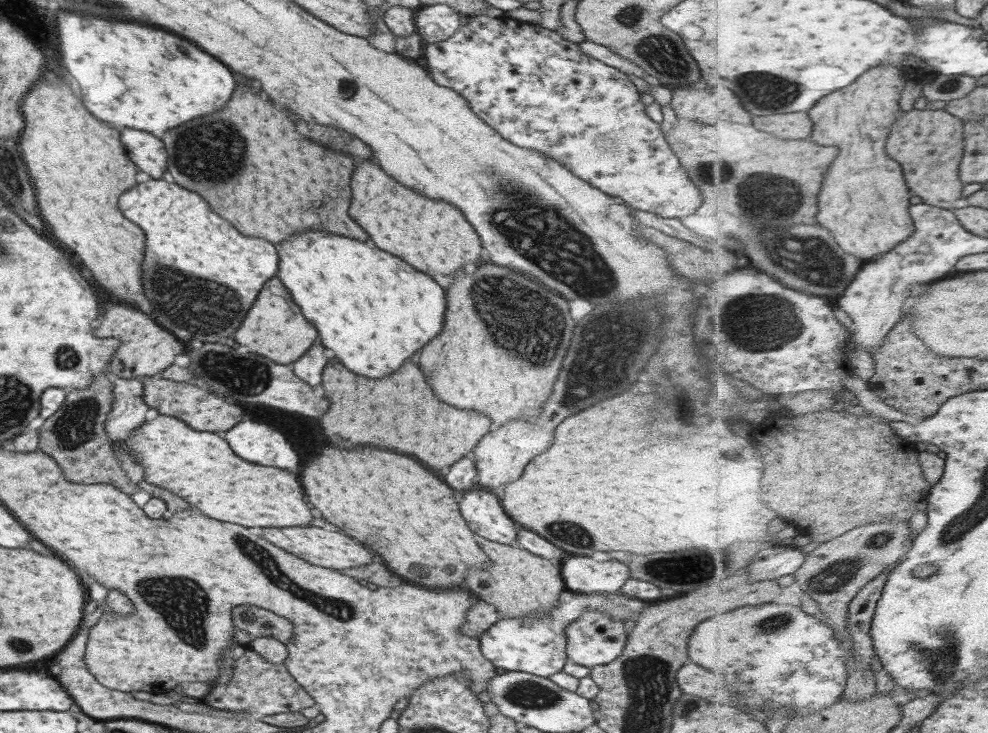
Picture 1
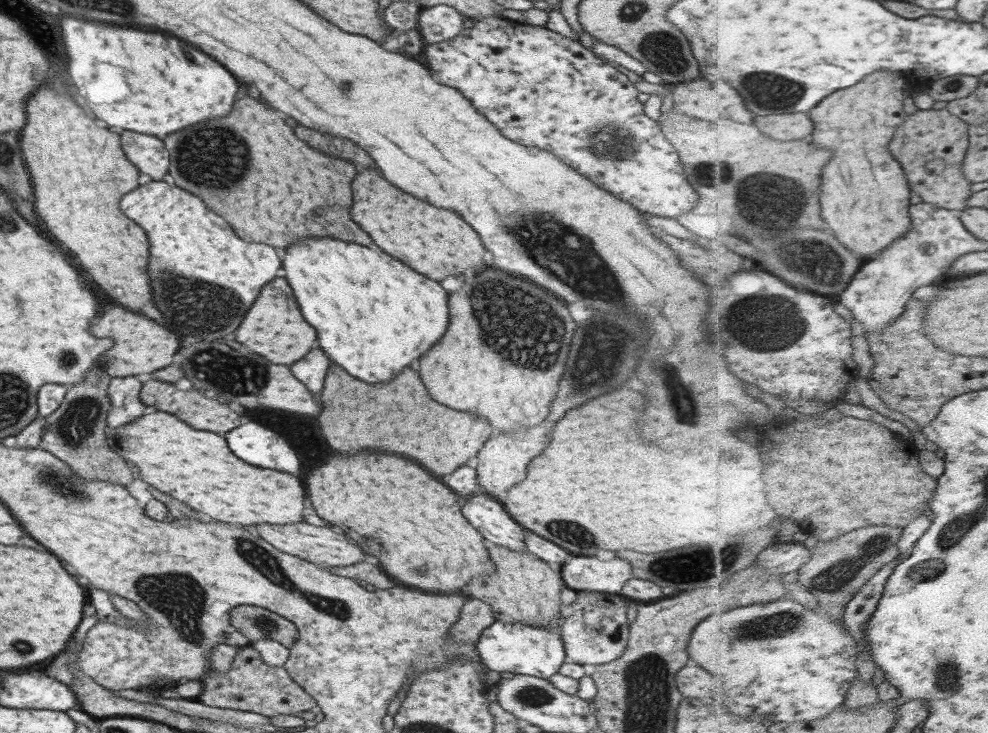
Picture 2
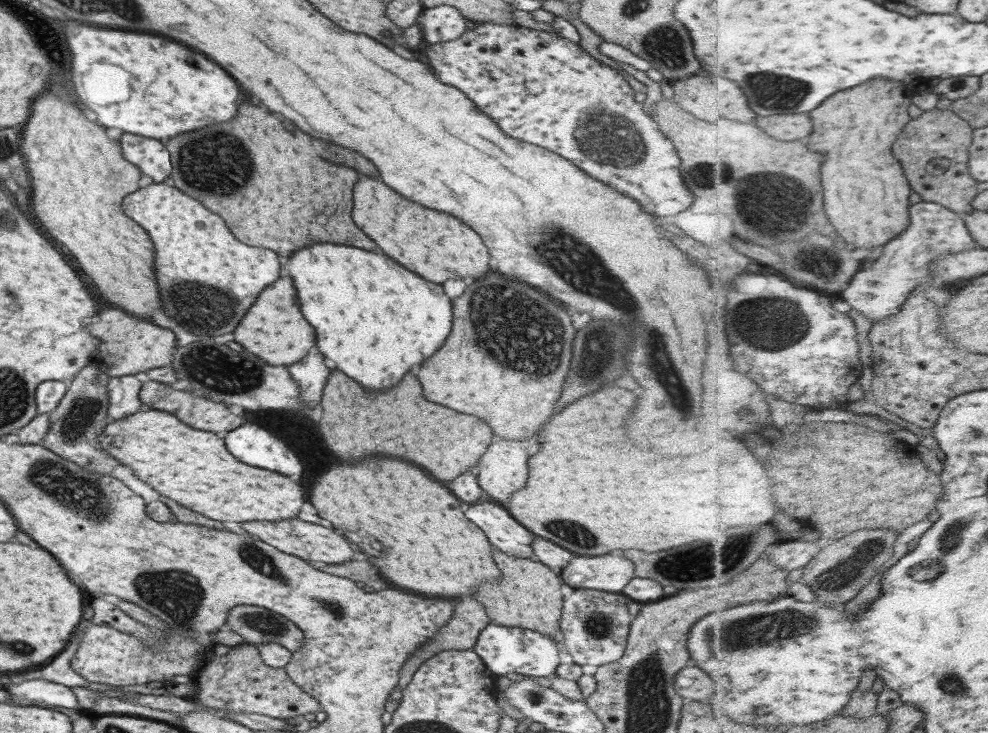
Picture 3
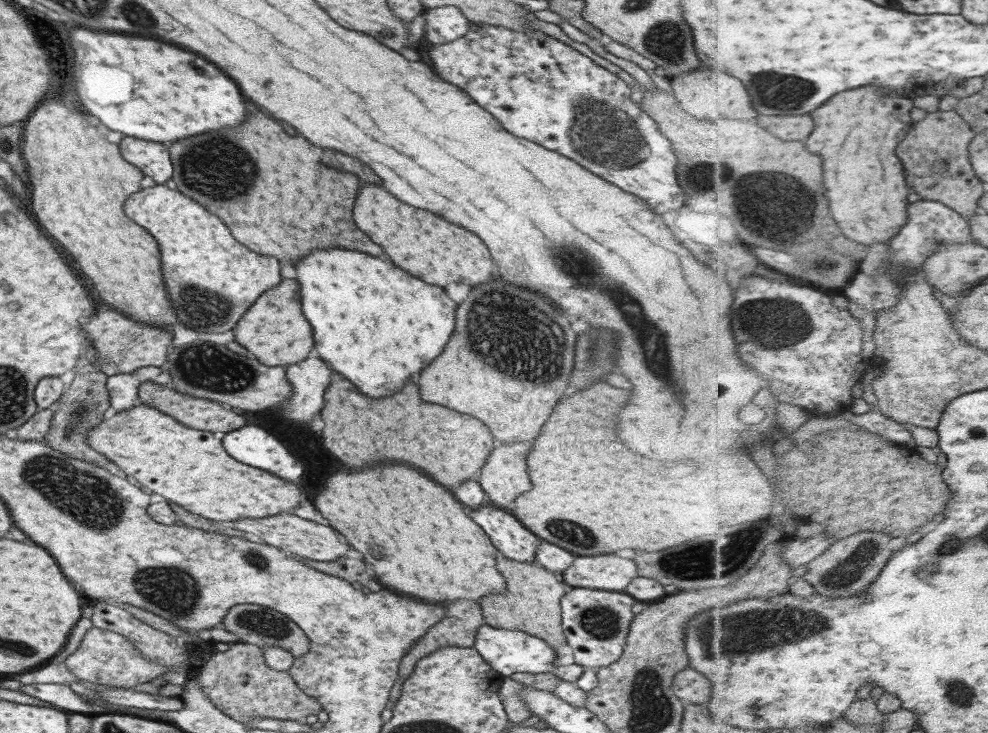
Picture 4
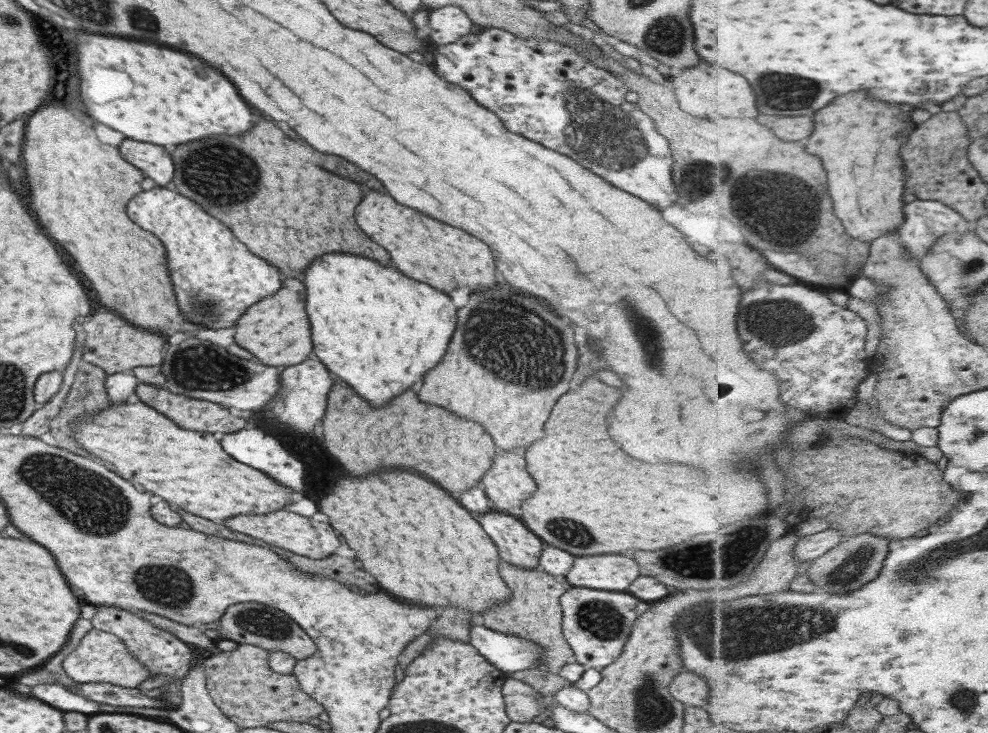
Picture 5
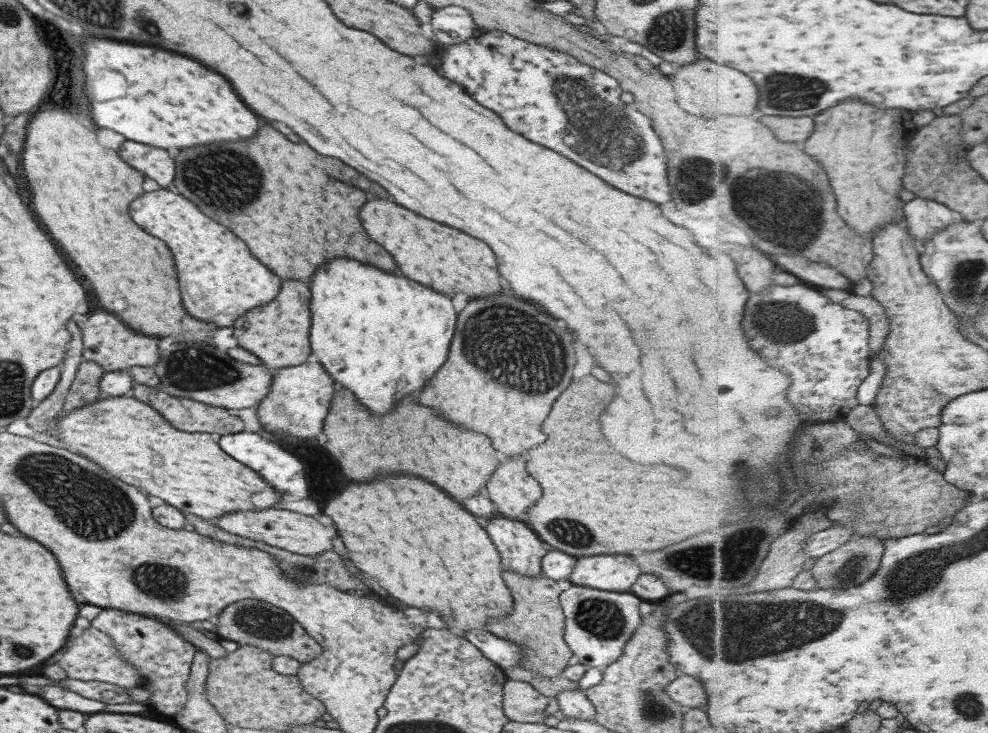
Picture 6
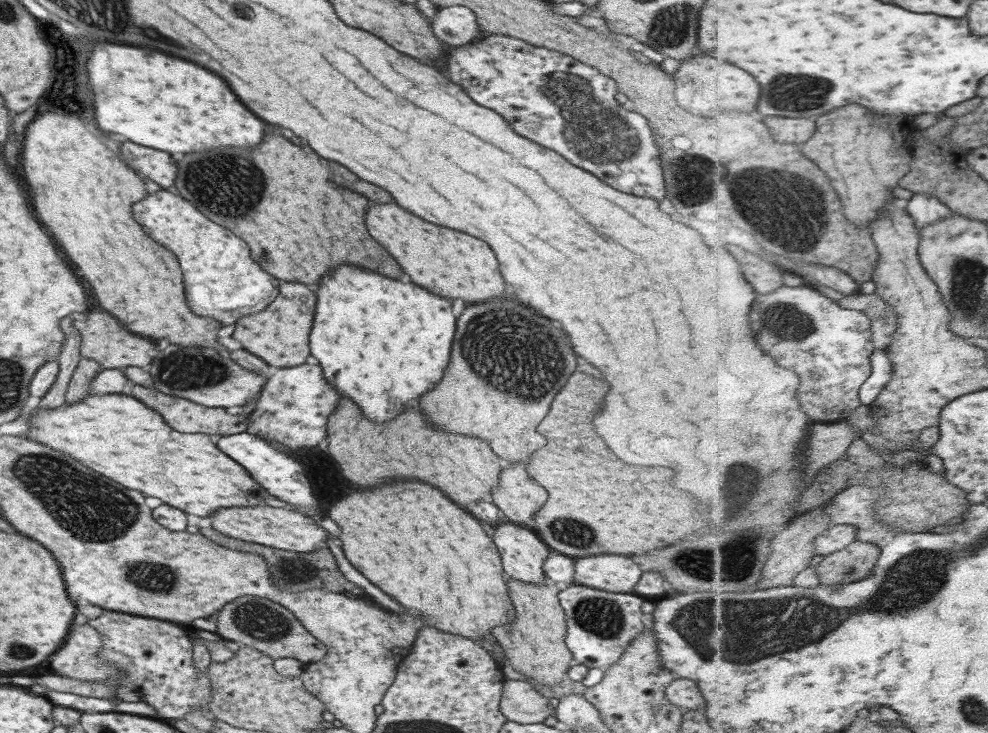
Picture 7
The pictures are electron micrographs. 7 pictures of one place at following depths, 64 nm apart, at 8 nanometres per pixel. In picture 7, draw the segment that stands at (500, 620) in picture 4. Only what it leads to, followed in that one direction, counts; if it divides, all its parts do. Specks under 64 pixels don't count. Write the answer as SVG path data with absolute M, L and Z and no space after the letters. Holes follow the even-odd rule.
M505 577L505 580L516 613L513 621L491 628L491 637L503 649L505 664L533 679L535 684L554 686L565 677L573 663L564 642L566 622L557 600L559 590L547 580L541 583L527 583L511 577Z

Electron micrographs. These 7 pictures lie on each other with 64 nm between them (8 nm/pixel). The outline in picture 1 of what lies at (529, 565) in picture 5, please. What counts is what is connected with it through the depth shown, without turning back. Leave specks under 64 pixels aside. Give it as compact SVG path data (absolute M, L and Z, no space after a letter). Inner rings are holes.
M478 485L462 492L459 512L471 532L487 540L515 544L519 526L505 514L493 492Z

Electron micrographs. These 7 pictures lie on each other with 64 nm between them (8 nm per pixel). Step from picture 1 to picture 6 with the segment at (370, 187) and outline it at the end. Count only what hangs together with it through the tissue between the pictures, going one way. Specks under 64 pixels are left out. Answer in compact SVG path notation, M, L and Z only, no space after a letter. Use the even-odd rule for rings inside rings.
M371 198L367 200L357 214L363 230L381 244L391 258L397 262L399 270L419 284L433 284L431 288L441 294L463 292L467 296L487 296L499 290L499 278L495 270L495 258L491 250L459 230L447 228L423 216L409 212L389 200Z

